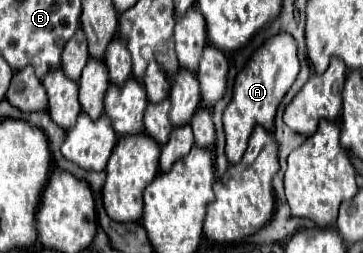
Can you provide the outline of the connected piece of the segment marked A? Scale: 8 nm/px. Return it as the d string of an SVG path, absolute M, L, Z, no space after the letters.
M277 34L269 38L247 62L247 66L237 74L235 86L233 86L233 98L227 104L223 112L223 126L225 126L225 154L231 164L237 164L243 158L243 152L247 148L247 140L257 126L263 126L267 132L273 130L273 118L277 112L277 106L281 104L287 90L293 86L295 78L299 74L299 60L297 60L297 44L291 34Z

